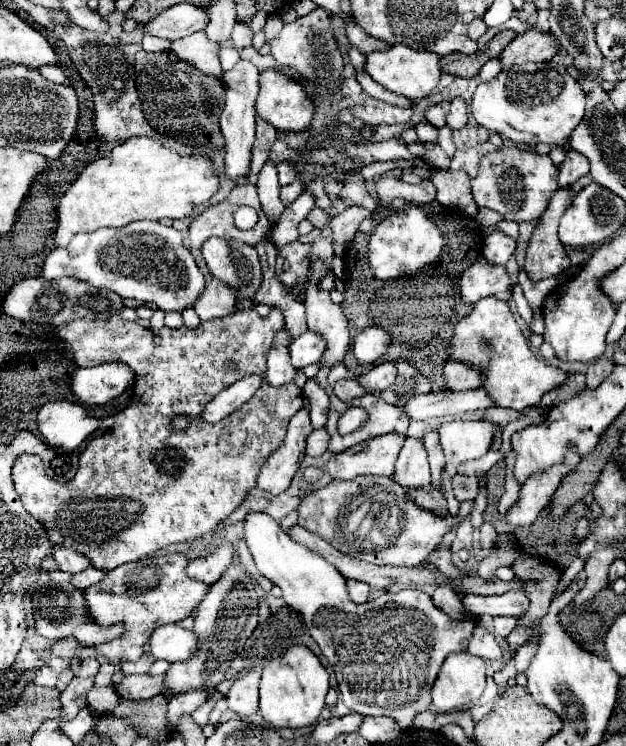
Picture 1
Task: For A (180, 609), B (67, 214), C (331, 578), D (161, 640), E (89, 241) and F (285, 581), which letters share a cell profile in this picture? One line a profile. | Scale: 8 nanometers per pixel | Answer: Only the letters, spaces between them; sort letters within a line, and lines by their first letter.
A
B
C F
D
E

